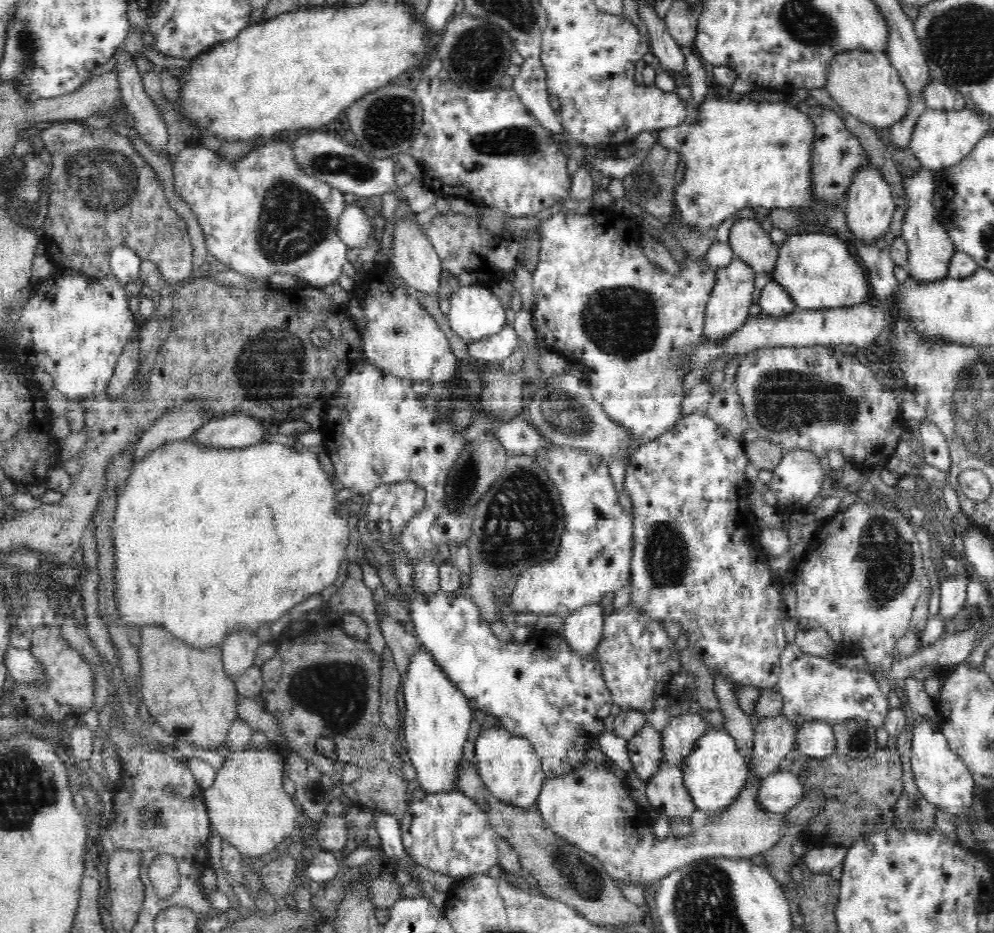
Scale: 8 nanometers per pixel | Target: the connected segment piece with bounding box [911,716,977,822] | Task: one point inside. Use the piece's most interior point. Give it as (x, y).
(942, 777)

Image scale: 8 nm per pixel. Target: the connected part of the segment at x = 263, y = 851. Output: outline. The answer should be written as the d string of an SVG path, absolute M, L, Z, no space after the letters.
M248 748L232 752L218 772L214 785L203 792L210 819L210 832L216 831L248 860L275 852L284 838L295 832L298 808L283 790L284 758L275 748Z

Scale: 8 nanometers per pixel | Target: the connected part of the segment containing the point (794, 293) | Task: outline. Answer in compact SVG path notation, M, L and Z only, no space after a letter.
M796 231L779 249L772 280L787 290L797 308L850 309L868 302L868 280L862 266L850 254L848 244L831 232Z

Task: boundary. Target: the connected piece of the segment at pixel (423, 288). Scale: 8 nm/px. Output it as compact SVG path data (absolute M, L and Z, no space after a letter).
M400 222L398 228L394 230L394 256L392 256L392 264L394 264L393 268L396 268L398 275L404 280L407 287L440 300L439 290L443 264L433 244L428 240L428 236L420 234L416 222Z

